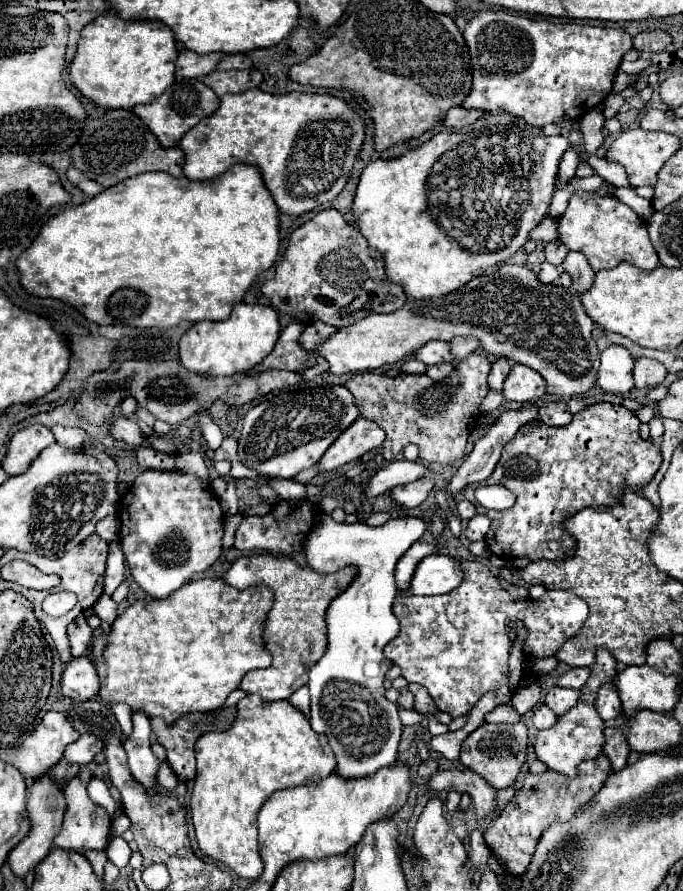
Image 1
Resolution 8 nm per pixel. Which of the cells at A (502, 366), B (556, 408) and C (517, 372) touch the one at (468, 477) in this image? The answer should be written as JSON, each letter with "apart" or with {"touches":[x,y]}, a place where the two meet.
{"A":"apart","B":{"touches":[538,409]},"C":{"touches":[526,402]}}

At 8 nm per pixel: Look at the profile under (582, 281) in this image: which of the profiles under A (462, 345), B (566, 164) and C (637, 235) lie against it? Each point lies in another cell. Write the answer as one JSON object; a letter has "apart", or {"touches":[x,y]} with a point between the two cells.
{"A":"apart","B":"apart","C":{"touches":[585,257]}}

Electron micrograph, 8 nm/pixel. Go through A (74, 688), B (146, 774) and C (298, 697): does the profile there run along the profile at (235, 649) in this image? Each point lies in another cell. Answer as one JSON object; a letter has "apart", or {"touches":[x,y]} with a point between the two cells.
{"A":{"touches":[98,677]},"B":{"touches":[142,712]},"C":"apart"}

